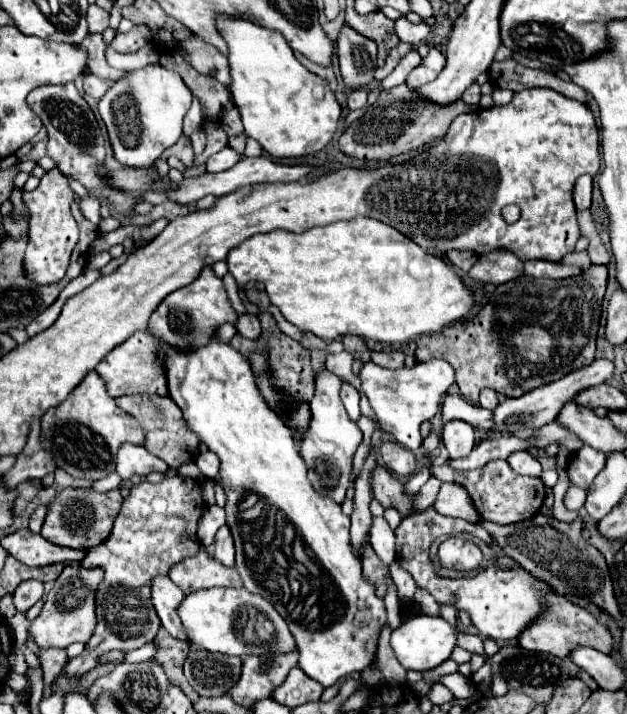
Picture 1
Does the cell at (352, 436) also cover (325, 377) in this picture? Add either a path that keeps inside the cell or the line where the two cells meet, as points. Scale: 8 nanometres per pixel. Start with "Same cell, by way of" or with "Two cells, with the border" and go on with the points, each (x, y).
Same cell, by way of (340, 430), (334, 407)

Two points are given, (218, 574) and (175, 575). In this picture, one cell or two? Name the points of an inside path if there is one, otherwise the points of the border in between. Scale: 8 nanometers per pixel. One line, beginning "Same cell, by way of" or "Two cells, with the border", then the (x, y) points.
Same cell, by way of (198, 575)

